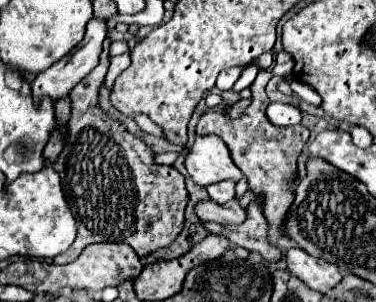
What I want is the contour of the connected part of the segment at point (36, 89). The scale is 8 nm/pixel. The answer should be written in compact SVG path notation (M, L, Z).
M91 19L87 23L87 33L83 37L83 43L79 43L79 47L75 47L75 51L71 51L71 55L67 55L67 59L59 59L59 63L55 63L55 67L49 67L47 71L41 71L31 89L33 89L33 95L35 95L35 103L41 103L45 97L51 99L51 101L59 101L59 99L65 99L69 97L71 89L85 77L89 75L97 63L99 63L99 55L101 55L101 49L103 49L103 41L107 37L107 29L105 29L105 21L101 19Z

